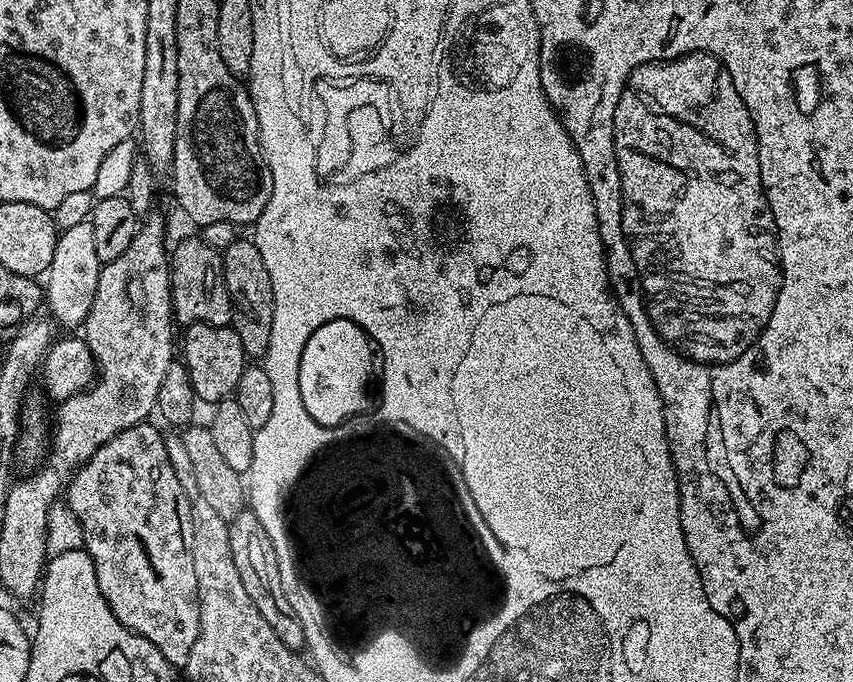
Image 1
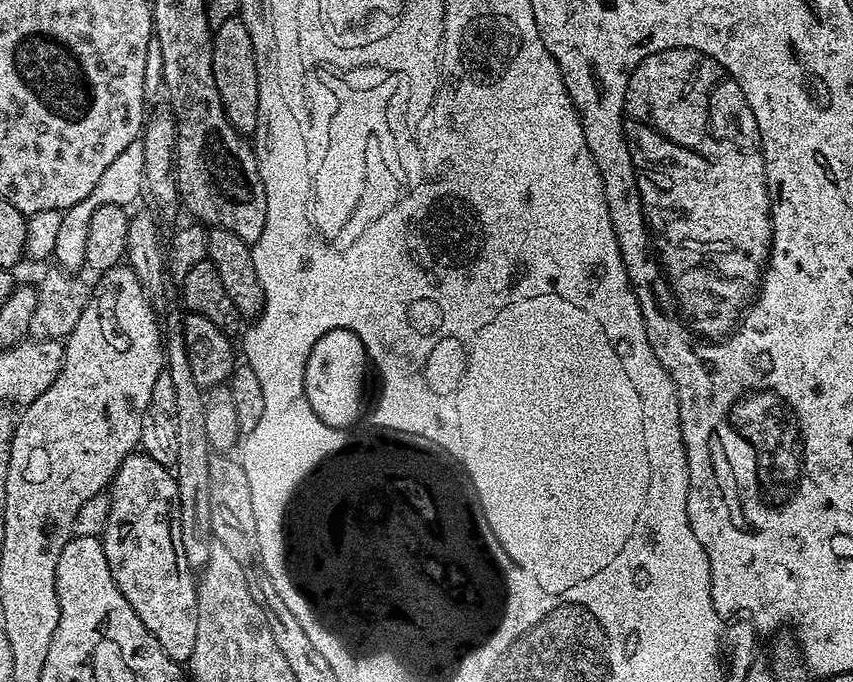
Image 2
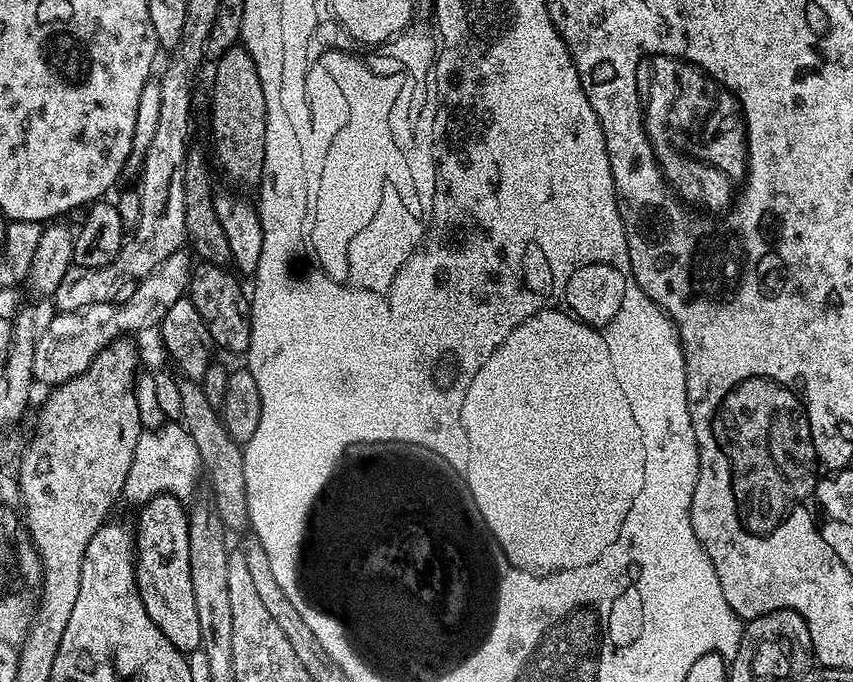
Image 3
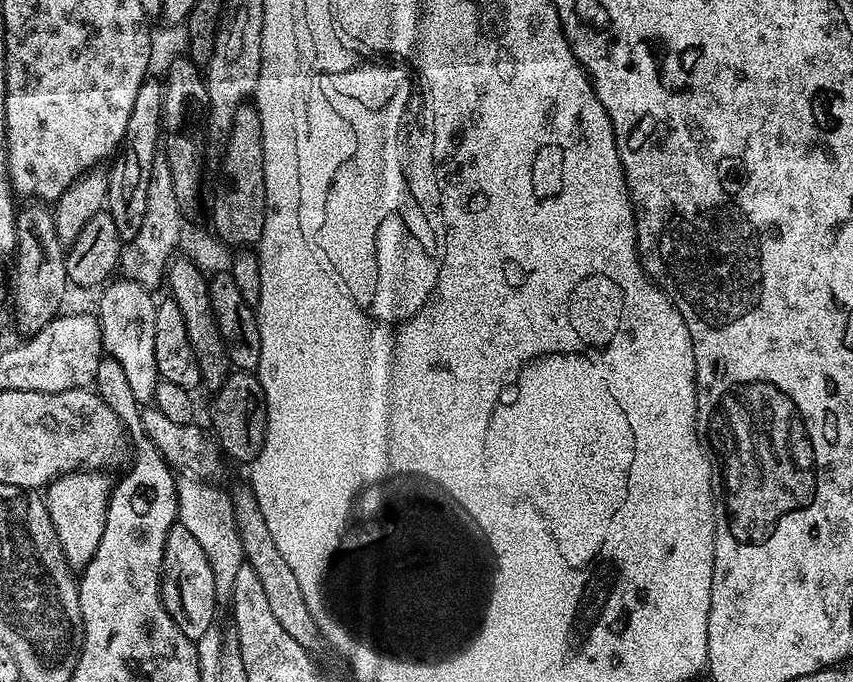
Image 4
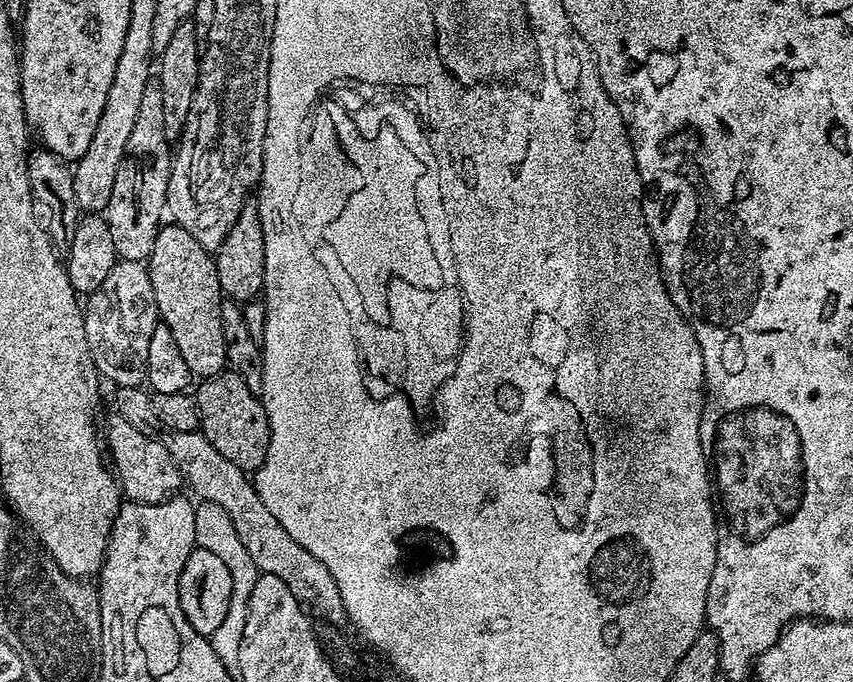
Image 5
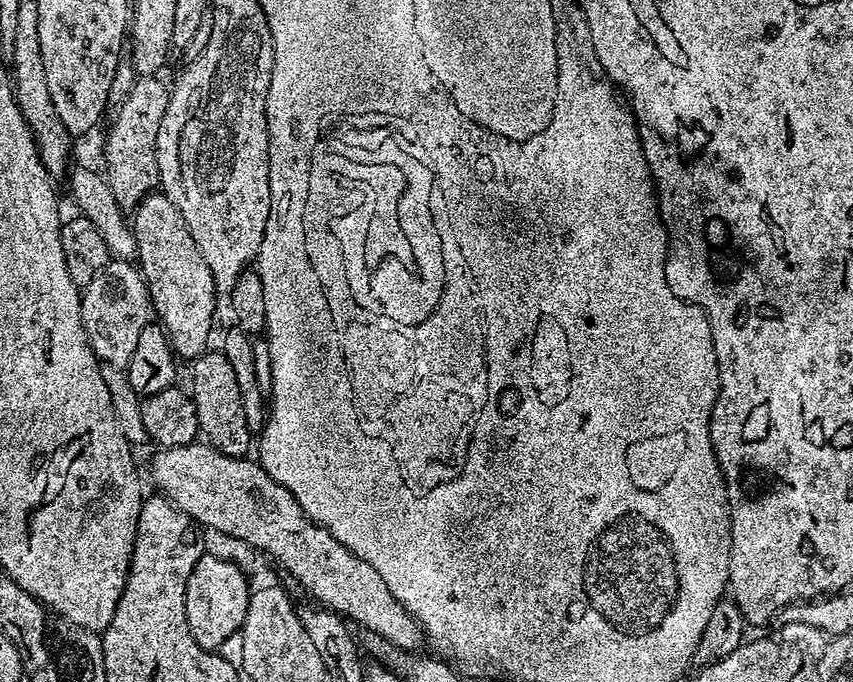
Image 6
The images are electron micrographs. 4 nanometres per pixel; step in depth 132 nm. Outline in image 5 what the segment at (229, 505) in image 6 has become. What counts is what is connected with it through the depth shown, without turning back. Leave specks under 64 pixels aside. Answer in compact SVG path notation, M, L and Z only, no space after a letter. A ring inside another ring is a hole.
M109 415L106 452L119 483L121 493L134 504L160 504L171 500L182 488L182 477L176 469L174 458L166 450L163 439L154 437L145 429L136 428L126 418Z

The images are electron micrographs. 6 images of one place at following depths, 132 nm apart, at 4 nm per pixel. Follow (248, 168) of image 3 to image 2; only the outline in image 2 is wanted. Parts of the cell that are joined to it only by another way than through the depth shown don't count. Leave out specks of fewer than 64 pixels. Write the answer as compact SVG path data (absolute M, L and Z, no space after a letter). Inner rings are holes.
M239 15L223 22L212 34L212 69L218 98L226 110L226 118L240 135L248 138L258 126L258 62L254 54L254 38L246 30L246 22Z

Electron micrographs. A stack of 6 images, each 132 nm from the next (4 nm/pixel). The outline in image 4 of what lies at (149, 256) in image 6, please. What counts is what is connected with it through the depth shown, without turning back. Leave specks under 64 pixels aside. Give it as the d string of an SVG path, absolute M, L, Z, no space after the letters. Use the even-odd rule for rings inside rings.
M176 258L168 265L166 285L170 291L170 299L178 302L178 310L182 310L182 318L186 318L186 334L190 334L190 346L194 350L194 358L200 363L200 382L209 393L216 393L226 382L226 378L234 369L223 334L220 333L218 322L210 306L209 277L190 259Z

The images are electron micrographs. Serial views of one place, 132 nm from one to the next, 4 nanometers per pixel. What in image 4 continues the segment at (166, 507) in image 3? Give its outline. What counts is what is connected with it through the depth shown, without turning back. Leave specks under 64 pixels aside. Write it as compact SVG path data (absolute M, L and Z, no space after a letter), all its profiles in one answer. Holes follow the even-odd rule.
M179 522L168 529L166 550L164 551L164 571L160 574L160 593L162 602L174 618L178 630L186 634L186 638L196 641L202 634L213 631L216 620L218 601L214 590L214 570L210 570L210 562L206 558L202 546L198 546L198 538L190 534Z

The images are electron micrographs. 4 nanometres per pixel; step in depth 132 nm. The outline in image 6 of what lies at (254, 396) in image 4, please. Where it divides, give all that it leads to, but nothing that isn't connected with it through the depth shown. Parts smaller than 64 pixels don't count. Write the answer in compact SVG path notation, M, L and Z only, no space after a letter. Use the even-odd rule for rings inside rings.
M209 350L191 361L192 388L190 395L200 423L203 439L227 456L247 457L254 448L254 434L246 422L246 410L242 406L242 390L238 390L238 378L234 366L226 362L223 351Z

